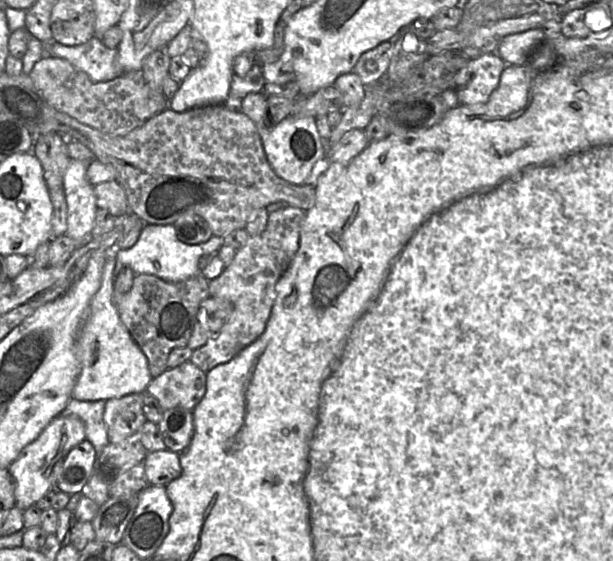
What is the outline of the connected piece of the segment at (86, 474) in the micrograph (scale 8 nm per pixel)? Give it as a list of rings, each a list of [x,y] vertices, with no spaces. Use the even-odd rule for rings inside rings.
[[[88,440],[73,447],[53,467],[52,488],[66,494],[83,494],[91,476],[98,470],[98,453]]]

